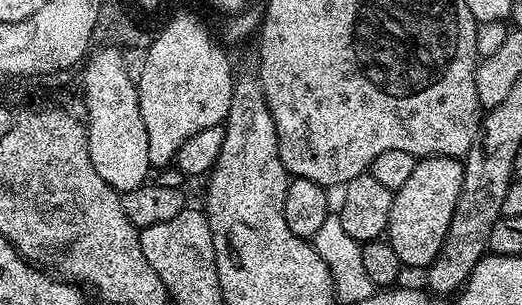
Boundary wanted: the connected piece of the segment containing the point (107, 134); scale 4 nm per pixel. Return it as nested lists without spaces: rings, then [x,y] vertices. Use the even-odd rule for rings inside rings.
[[[104,46],[82,69],[80,77],[86,108],[84,120],[89,136],[89,156],[96,172],[113,187],[124,183],[126,178],[134,178],[130,180],[135,185],[143,185],[152,168],[148,160],[147,129],[140,116],[137,83],[123,59],[125,57],[117,47]]]

